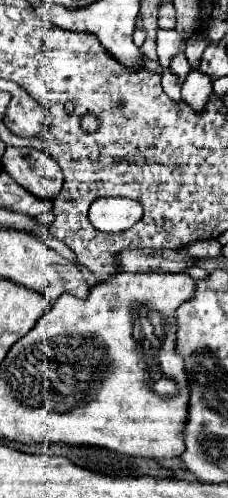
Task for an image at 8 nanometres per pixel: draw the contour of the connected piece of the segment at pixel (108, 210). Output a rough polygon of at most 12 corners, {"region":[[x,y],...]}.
{"region":[[97,199],[92,225],[105,233],[131,228],[143,215],[137,201]]}

